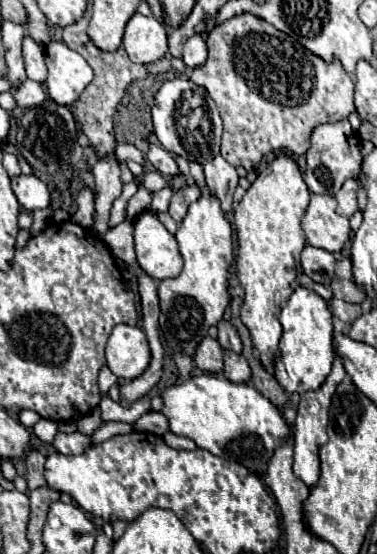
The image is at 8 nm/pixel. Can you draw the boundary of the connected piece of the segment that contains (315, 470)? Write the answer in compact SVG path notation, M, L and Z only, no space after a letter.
M335 357L333 361L333 371L327 377L327 381L315 389L315 391L307 391L301 395L301 403L297 407L297 419L295 419L295 429L293 429L293 441L295 441L295 457L293 457L293 473L307 485L313 487L319 481L319 447L321 443L327 441L327 421L329 421L329 405L331 405L331 397L335 393L335 387L345 379L347 371L343 367L343 359Z

